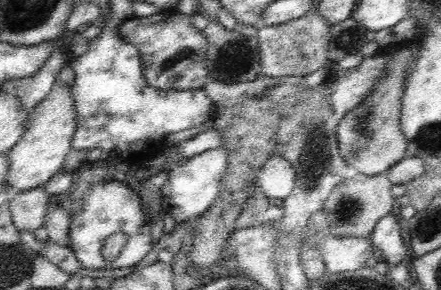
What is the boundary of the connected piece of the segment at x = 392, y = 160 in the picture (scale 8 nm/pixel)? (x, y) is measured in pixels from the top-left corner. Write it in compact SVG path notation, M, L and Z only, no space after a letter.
M403 48L398 50L396 54L391 56L390 62L388 62L388 70L384 74L384 78L380 78L378 86L374 86L374 90L366 95L366 98L362 99L362 102L358 103L348 114L345 114L337 126L336 133L338 134L338 144L340 154L342 158L347 162L346 165L346 178L353 178L358 173L362 173L367 176L374 176L376 174L382 174L386 171L386 175L390 179L393 185L408 184L415 178L418 178L423 173L424 165L423 160L417 156L405 156L408 143L404 134L401 132L400 116L401 116L401 100L406 88L406 81L408 73L406 73L406 64L408 64L408 58L412 56L412 50L410 48Z

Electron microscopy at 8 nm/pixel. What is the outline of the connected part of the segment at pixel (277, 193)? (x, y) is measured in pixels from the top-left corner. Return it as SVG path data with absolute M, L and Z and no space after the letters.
M276 152L276 156L266 160L258 170L256 185L268 198L286 198L295 186L294 169Z

